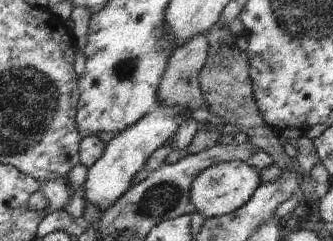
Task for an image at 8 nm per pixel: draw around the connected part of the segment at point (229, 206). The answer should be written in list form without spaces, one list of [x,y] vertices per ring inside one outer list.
[[[244,161],[218,163],[203,170],[194,179],[191,190],[191,199],[197,212],[209,219],[230,214],[247,205],[263,183],[260,181],[259,171]]]

